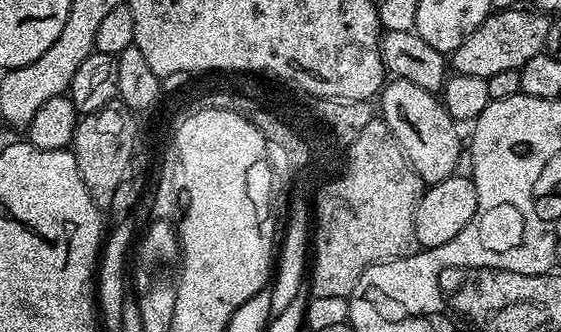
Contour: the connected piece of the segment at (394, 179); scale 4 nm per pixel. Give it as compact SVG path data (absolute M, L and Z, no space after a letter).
M373 120L364 132L348 146L350 167L340 173L339 179L329 184L319 199L318 268L315 282L308 288L313 296L340 296L349 298L360 276L377 262L392 258L407 258L419 249L416 240L416 208L422 199L424 183L412 164L404 156L396 136L385 120Z

